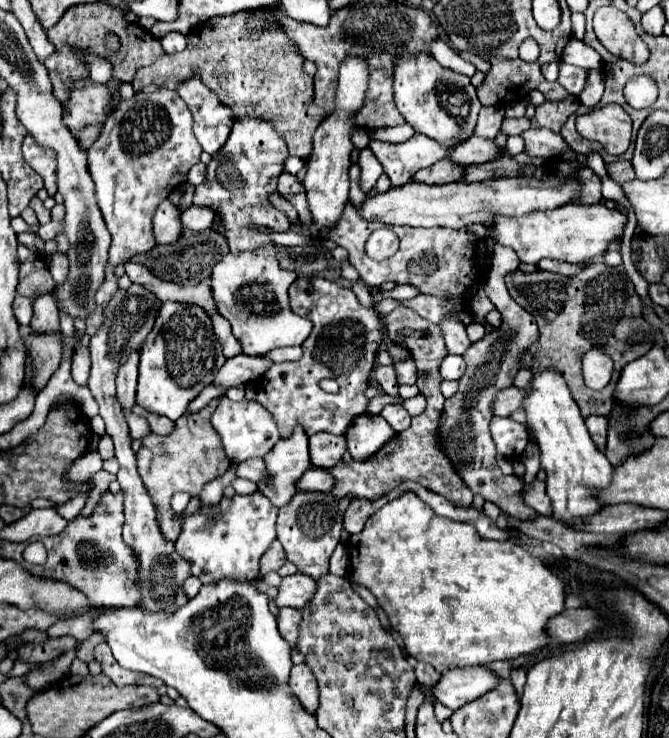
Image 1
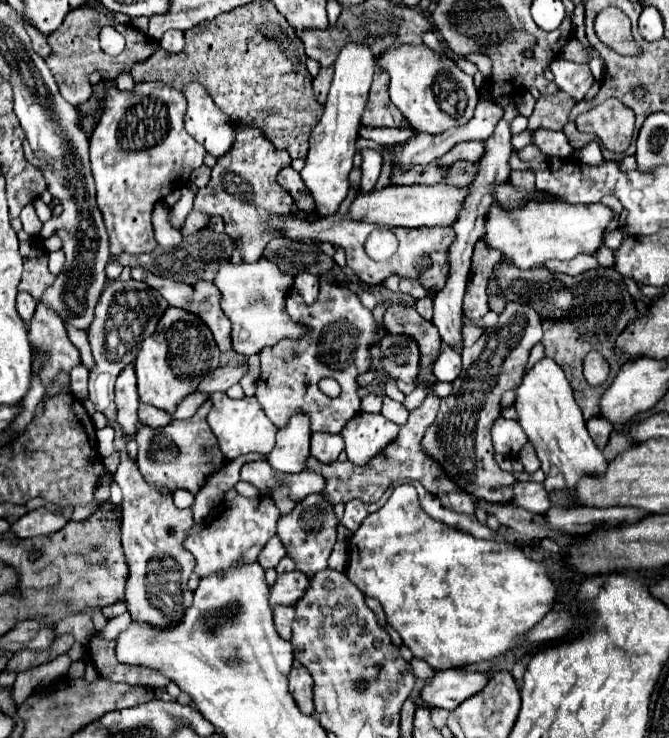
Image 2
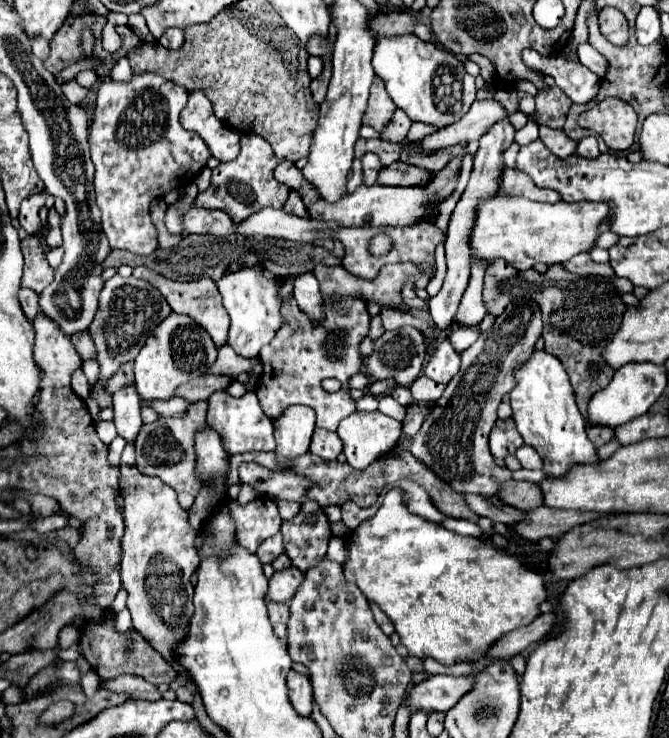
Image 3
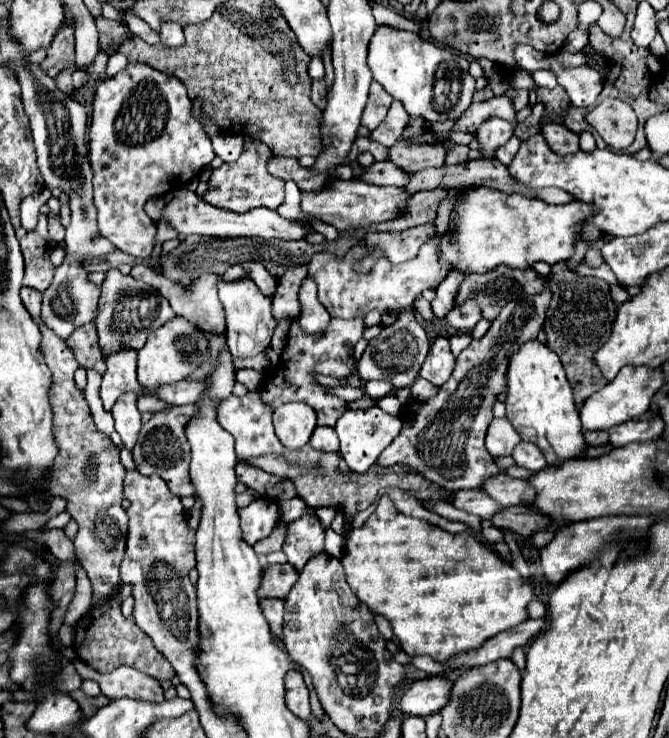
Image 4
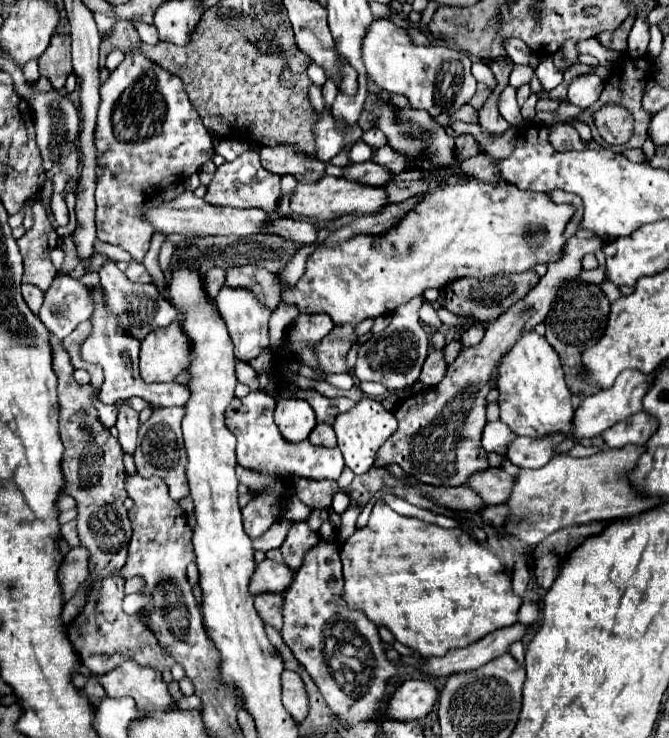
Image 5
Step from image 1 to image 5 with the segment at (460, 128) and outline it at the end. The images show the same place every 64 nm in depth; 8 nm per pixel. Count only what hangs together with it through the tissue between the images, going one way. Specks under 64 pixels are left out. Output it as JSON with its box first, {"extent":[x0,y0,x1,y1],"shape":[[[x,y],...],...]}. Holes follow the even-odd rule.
{"extent":[362,20,476,118],"shape":[[[374,20],[362,44],[362,58],[372,82],[390,94],[408,98],[408,108],[426,110],[432,118],[438,114],[454,114],[476,92],[476,80],[470,72],[470,58],[446,46],[416,46],[406,30],[394,26],[390,20]]]}

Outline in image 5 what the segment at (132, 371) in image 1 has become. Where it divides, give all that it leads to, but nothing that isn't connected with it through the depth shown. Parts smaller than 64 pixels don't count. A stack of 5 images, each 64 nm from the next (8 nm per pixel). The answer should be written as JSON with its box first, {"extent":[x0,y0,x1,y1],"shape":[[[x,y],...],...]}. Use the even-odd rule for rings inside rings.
{"extent":[116,400,138,454],"shape":[[[120,400],[116,404],[116,408],[118,408],[118,420],[116,420],[118,442],[120,442],[124,452],[134,454],[136,434],[138,434],[138,412],[130,404],[126,404],[124,400]]]}

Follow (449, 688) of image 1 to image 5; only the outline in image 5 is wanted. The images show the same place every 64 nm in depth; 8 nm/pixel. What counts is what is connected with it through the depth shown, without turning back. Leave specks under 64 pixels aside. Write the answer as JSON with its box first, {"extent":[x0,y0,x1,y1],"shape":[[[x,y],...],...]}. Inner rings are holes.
{"extent":[388,680,438,720],"shape":[[[408,680],[388,700],[392,720],[424,720],[438,702],[438,688],[428,680]]]}

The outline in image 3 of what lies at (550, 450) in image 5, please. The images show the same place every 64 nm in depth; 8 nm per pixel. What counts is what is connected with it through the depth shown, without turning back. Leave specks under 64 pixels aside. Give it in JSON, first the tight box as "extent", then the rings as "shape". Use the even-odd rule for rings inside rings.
{"extent":[516,444,542,470],"shape":[[[524,444],[522,448],[518,448],[516,458],[520,460],[522,468],[528,468],[528,470],[542,468],[542,458],[538,456],[538,452],[534,452],[534,448],[530,448],[530,446],[526,446],[526,444]]]}

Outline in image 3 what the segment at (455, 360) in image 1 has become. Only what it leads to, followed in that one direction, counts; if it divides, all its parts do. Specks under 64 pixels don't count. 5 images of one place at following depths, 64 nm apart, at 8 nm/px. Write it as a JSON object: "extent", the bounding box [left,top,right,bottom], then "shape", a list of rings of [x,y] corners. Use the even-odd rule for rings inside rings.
{"extent":[424,340,460,384],"shape":[[[442,340],[442,342],[436,344],[432,358],[424,366],[424,374],[428,378],[432,378],[434,382],[448,384],[456,376],[458,368],[460,368],[458,352],[452,348],[452,344],[448,340]]]}

